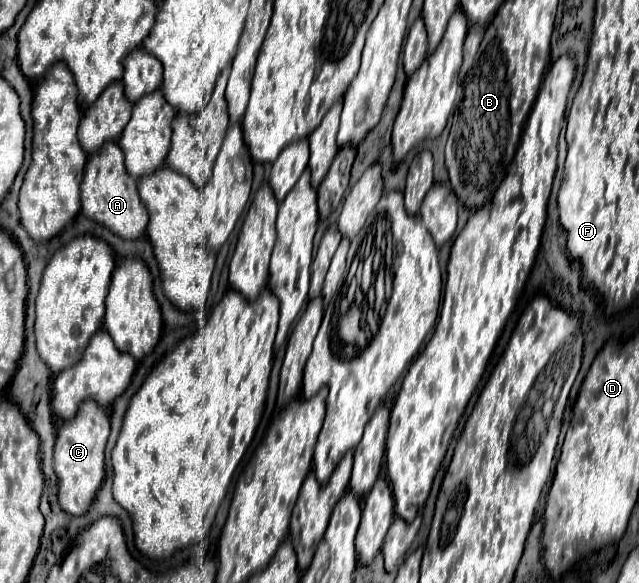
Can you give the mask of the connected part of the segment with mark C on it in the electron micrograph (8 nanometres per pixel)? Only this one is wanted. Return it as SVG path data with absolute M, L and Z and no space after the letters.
M87 404L79 420L67 420L57 428L57 444L53 466L57 474L57 502L63 512L73 516L83 516L89 512L97 490L105 480L105 444L109 438L109 416L103 408Z

